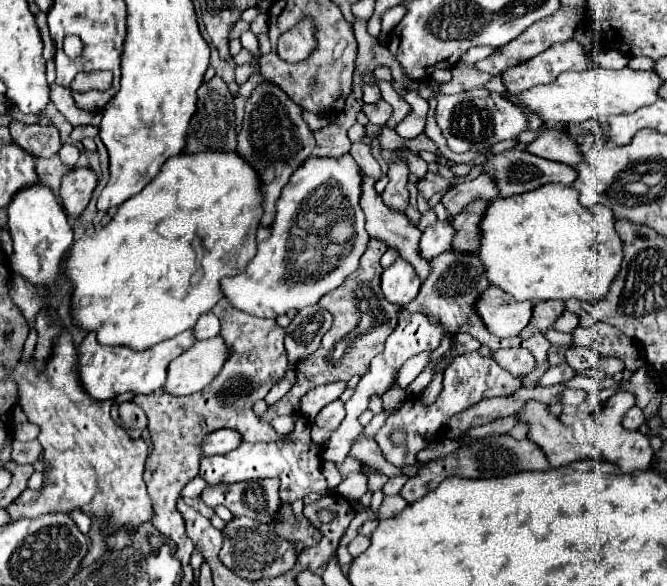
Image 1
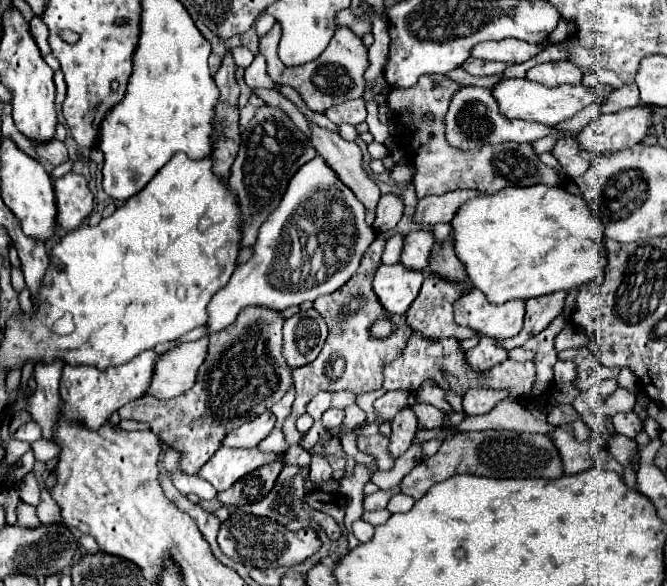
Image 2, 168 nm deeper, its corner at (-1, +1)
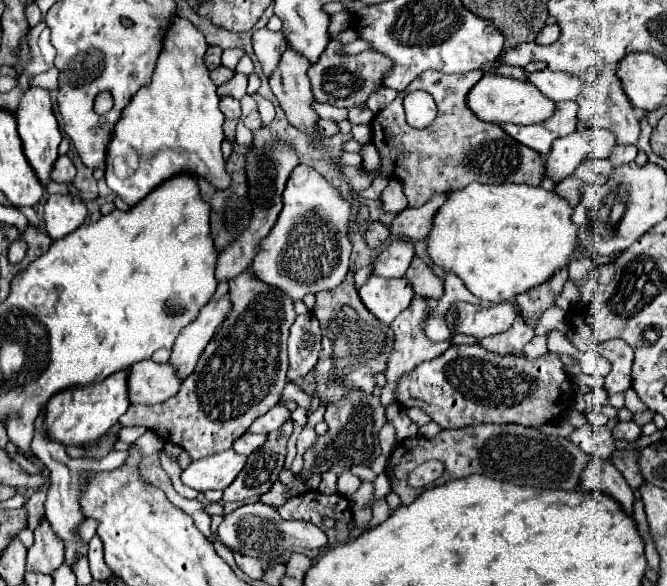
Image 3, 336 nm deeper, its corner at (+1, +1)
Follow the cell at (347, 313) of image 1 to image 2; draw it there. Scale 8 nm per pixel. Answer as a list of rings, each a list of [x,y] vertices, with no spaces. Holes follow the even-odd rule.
[[[379,235],[367,253],[363,255],[363,261],[359,269],[355,271],[355,277],[343,285],[343,289],[337,289],[331,295],[323,295],[315,299],[313,307],[325,317],[325,323],[329,325],[329,335],[327,341],[315,361],[309,365],[303,365],[299,369],[293,369],[293,381],[295,381],[295,391],[297,397],[291,407],[291,415],[283,423],[282,430],[285,433],[286,441],[289,445],[285,451],[285,464],[306,468],[310,466],[311,455],[299,446],[299,441],[303,437],[297,431],[295,423],[297,417],[303,415],[305,405],[311,401],[311,397],[319,391],[353,391],[353,393],[363,393],[363,391],[375,391],[381,389],[383,381],[383,365],[399,357],[403,345],[407,343],[407,337],[411,335],[411,327],[407,325],[405,315],[393,315],[383,305],[379,303],[379,297],[373,291],[373,277],[375,271],[381,265],[381,253],[385,249],[385,239]]]

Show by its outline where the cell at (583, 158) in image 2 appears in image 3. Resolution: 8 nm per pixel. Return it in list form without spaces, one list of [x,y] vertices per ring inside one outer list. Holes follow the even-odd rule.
[[[609,159],[587,160],[579,165],[579,169],[573,173],[575,177],[581,177],[585,183],[604,184],[612,171]]]

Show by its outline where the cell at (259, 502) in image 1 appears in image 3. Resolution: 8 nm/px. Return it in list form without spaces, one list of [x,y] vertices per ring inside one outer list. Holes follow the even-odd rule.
[[[287,421],[281,429],[267,435],[265,445],[261,445],[247,457],[243,471],[225,489],[223,501],[243,501],[259,497],[271,489],[271,485],[279,477],[279,471],[283,469],[283,461],[287,455],[287,439],[291,431],[293,423]]]

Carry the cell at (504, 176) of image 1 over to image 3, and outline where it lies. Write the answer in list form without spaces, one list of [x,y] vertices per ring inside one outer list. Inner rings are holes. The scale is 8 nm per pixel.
[[[469,71],[461,75],[445,73],[421,73],[407,89],[399,92],[399,97],[381,109],[371,121],[373,145],[379,151],[381,167],[371,173],[363,165],[363,173],[385,179],[401,179],[403,193],[409,199],[409,207],[421,207],[435,193],[447,193],[463,189],[465,185],[477,183],[527,183],[541,185],[543,181],[543,159],[533,153],[527,145],[513,141],[501,127],[489,125],[473,117],[465,105],[469,89],[483,77],[481,71]],[[421,89],[433,95],[437,103],[437,117],[425,129],[413,129],[405,121],[403,101],[406,95]]]

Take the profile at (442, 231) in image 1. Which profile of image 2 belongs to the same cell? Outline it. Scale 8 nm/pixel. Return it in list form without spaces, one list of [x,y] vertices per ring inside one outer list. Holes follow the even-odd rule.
[[[415,231],[405,237],[405,247],[401,255],[401,263],[409,269],[427,269],[431,249],[435,245],[435,237],[431,231]]]

